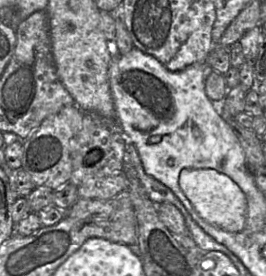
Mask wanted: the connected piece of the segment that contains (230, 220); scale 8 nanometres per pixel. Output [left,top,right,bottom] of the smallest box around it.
[179,168,247,232]

